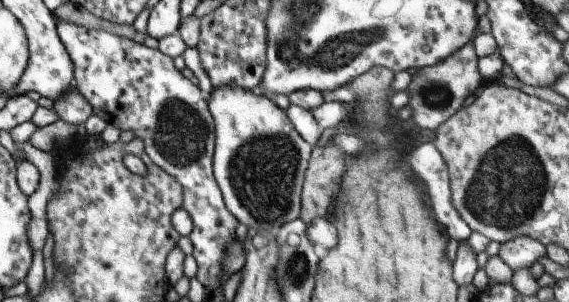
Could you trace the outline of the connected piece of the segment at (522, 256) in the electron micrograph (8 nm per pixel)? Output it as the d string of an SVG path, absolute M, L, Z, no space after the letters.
M516 236L501 243L497 256L512 271L518 268L528 268L541 256L546 256L546 245L531 237Z

